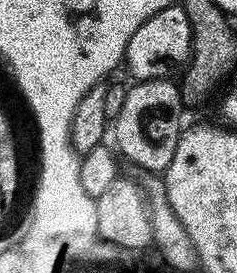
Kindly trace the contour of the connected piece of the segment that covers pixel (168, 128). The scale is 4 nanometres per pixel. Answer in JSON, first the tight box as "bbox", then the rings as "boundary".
{"bbox":[112,78,184,172],"boundary":[[[170,78],[160,80],[135,81],[134,87],[122,98],[122,107],[118,115],[112,118],[113,145],[117,153],[128,161],[135,162],[142,172],[164,172],[172,164],[176,144],[184,129],[182,110],[184,103],[182,92],[177,81]]]}

